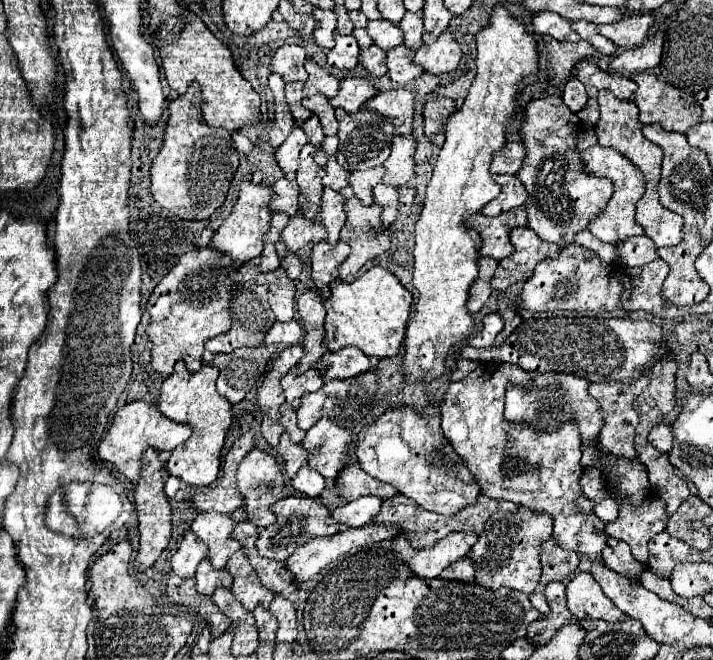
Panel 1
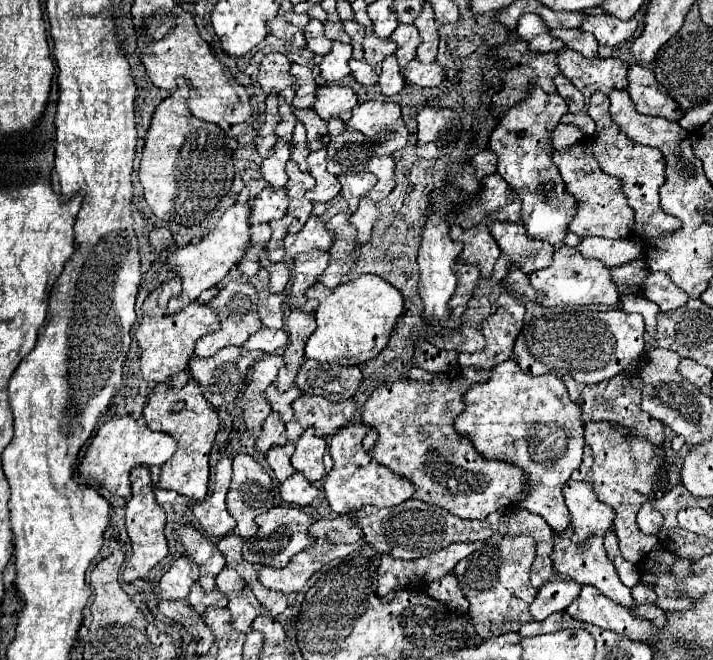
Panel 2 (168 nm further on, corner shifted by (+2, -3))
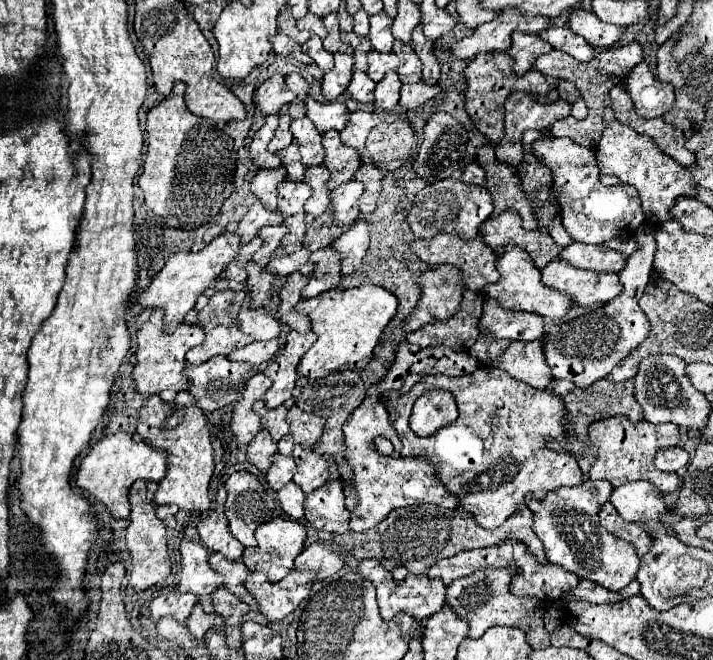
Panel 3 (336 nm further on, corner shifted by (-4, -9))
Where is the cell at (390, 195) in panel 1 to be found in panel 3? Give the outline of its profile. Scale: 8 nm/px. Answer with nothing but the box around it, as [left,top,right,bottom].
[331,220,369,274]

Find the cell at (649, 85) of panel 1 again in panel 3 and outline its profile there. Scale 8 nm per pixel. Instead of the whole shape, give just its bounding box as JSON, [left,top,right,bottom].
[625,62,675,118]

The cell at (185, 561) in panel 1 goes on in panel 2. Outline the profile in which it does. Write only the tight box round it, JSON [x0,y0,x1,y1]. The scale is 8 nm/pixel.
[157,556,197,600]

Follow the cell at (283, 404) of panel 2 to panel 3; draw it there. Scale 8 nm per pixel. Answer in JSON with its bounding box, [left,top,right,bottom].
[253,400,289,440]

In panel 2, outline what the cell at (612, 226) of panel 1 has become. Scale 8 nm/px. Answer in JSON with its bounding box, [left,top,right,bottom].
[553,142,633,238]

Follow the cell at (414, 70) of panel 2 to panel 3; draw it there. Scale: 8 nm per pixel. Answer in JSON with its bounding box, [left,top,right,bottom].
[401,80,441,108]

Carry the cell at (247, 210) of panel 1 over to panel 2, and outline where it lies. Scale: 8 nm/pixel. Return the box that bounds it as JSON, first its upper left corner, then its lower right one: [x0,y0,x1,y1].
[167,204,251,312]

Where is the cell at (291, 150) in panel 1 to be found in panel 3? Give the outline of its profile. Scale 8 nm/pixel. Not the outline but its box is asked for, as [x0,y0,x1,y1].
[251,164,287,210]

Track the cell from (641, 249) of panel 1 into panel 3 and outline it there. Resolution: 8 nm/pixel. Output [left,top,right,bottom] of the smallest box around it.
[561,242,627,272]

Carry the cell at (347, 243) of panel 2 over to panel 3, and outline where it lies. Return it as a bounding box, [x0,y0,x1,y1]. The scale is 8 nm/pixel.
[303,246,341,298]

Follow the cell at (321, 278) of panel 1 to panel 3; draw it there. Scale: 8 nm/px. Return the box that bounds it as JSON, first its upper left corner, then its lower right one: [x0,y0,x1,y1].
[279,272,311,314]

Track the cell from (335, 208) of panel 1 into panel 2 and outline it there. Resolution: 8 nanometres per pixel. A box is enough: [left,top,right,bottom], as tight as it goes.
[283,216,333,258]

